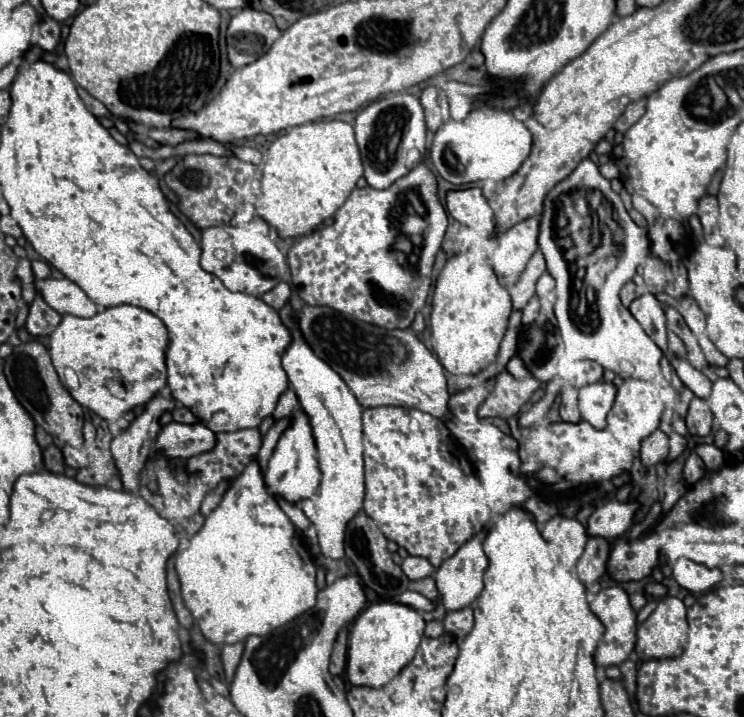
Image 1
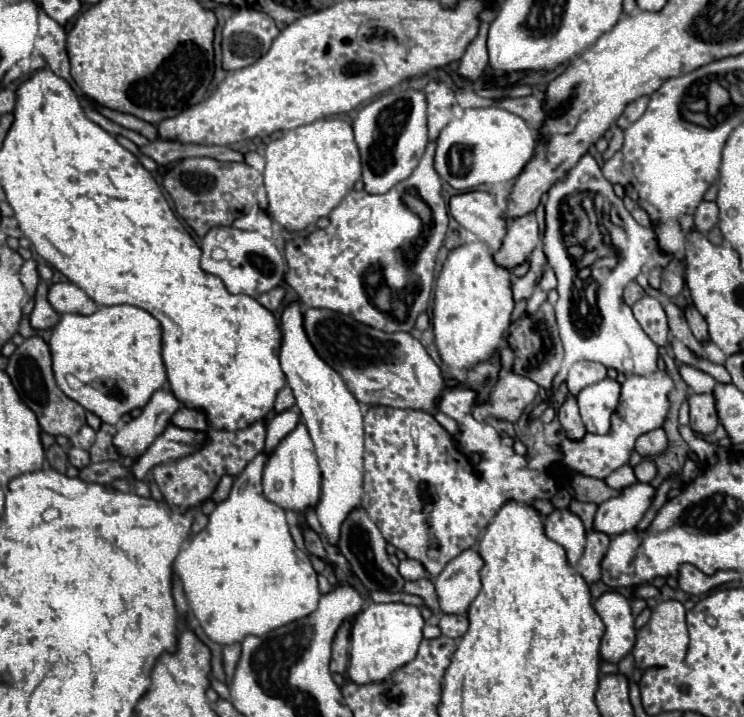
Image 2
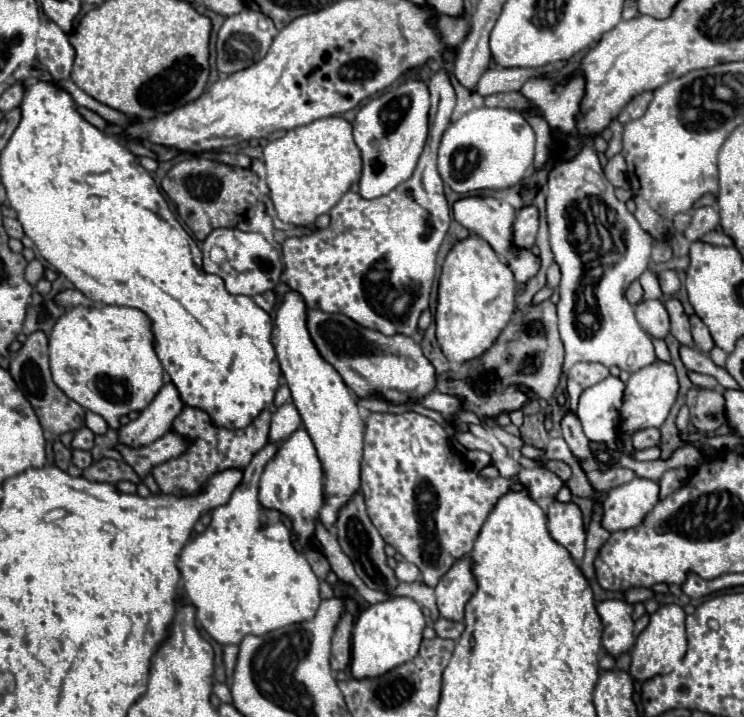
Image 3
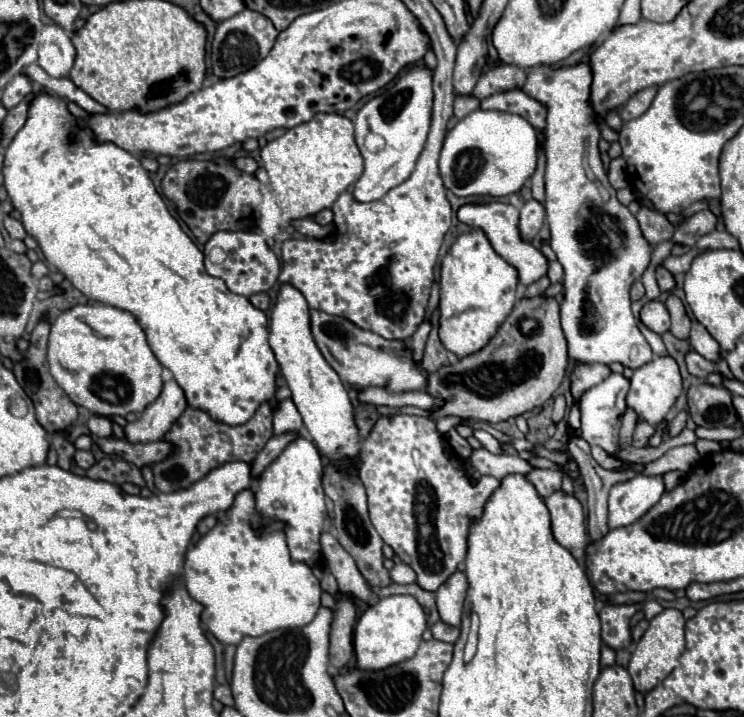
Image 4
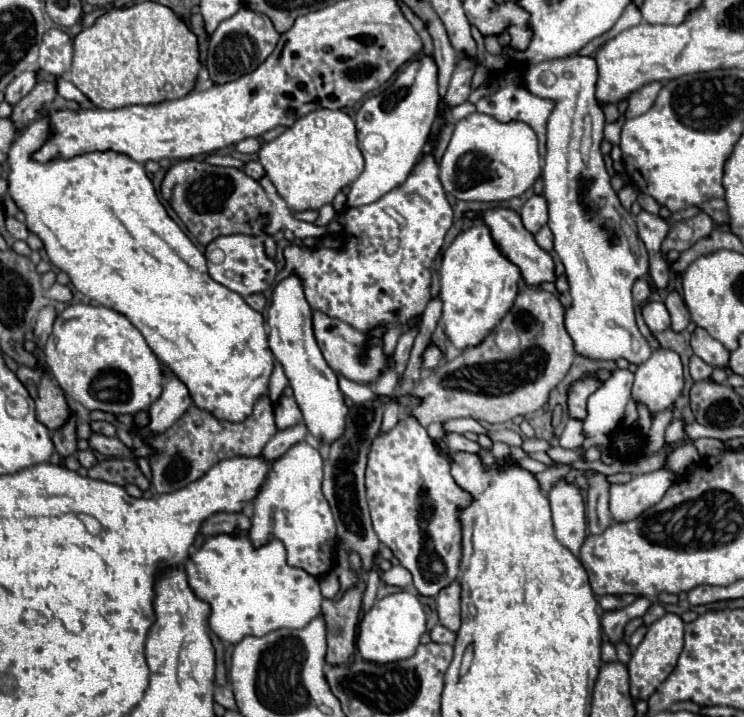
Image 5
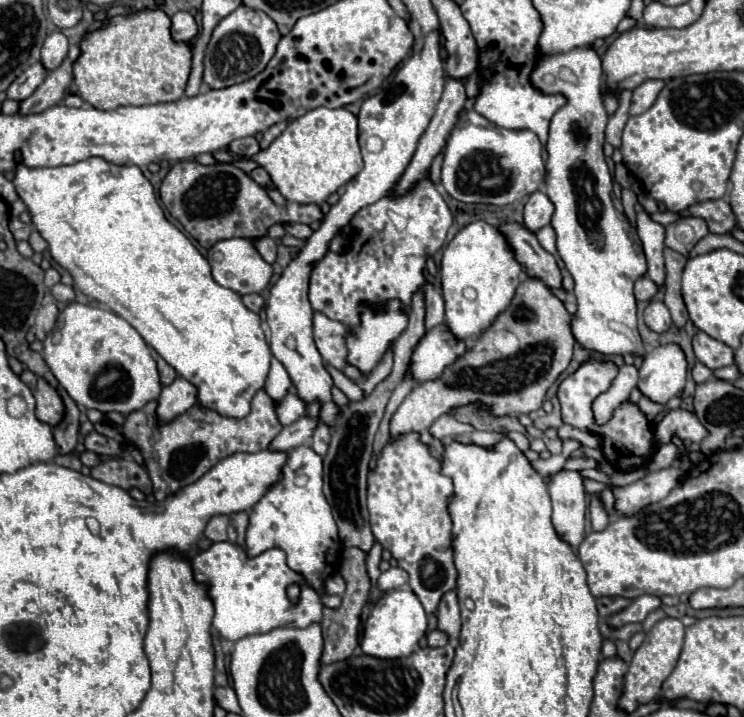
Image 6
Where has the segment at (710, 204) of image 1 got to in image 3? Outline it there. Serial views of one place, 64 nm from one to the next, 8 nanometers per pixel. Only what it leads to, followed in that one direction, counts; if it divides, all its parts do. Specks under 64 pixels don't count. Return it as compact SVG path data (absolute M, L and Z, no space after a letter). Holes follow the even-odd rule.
M704 206L704 208L698 208L692 216L692 222L688 224L688 228L684 230L684 236L690 240L690 242L696 242L700 240L704 234L708 234L710 230L716 228L716 224L720 222L720 216L718 212L712 208L712 206Z

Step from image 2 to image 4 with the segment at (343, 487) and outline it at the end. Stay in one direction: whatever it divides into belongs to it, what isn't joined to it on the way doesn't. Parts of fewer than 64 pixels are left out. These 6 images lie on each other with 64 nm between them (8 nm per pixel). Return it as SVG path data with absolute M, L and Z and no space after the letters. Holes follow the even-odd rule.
M282 284L270 310L270 348L280 364L286 384L292 390L292 400L302 414L304 426L318 444L318 450L334 462L344 456L356 458L360 452L360 438L354 426L350 396L340 376L324 360L320 348L316 346L310 332L308 302L298 288L292 288L292 284Z

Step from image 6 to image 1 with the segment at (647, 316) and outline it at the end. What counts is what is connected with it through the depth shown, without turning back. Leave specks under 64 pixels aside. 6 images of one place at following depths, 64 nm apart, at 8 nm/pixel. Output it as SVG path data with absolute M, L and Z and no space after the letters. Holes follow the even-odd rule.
M642 294L630 304L630 312L640 322L644 332L658 344L658 348L662 348L662 352L668 352L666 316L658 298L654 294Z

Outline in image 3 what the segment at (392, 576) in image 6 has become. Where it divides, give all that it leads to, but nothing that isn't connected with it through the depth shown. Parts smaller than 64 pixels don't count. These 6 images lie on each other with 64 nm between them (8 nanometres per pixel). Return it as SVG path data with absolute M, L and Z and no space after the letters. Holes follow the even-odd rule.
M402 560L398 566L396 566L396 578L400 580L400 582L416 582L418 578L420 578L420 570L414 566L414 564L410 564L410 562L406 562L406 560Z

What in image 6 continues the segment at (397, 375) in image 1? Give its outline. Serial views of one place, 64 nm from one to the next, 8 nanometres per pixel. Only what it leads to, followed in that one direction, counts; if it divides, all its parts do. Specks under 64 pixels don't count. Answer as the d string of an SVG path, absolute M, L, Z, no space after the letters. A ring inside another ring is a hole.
M322 312L314 314L314 342L326 364L342 370L348 378L358 378L360 372L346 364L346 326L342 322L326 318Z

